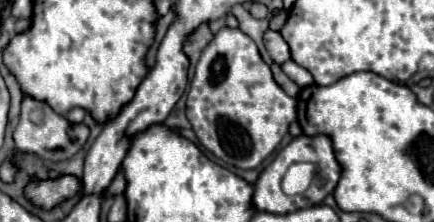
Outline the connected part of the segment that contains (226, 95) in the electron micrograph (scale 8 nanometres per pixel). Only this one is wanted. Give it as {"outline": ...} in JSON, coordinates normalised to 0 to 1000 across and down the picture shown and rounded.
{"outline":[[[514,122],[468,221],[431,419],[431,536],[472,671],[551,761],[597,752],[684,536],[680,446],[634,365],[592,203],[551,131]]]}

